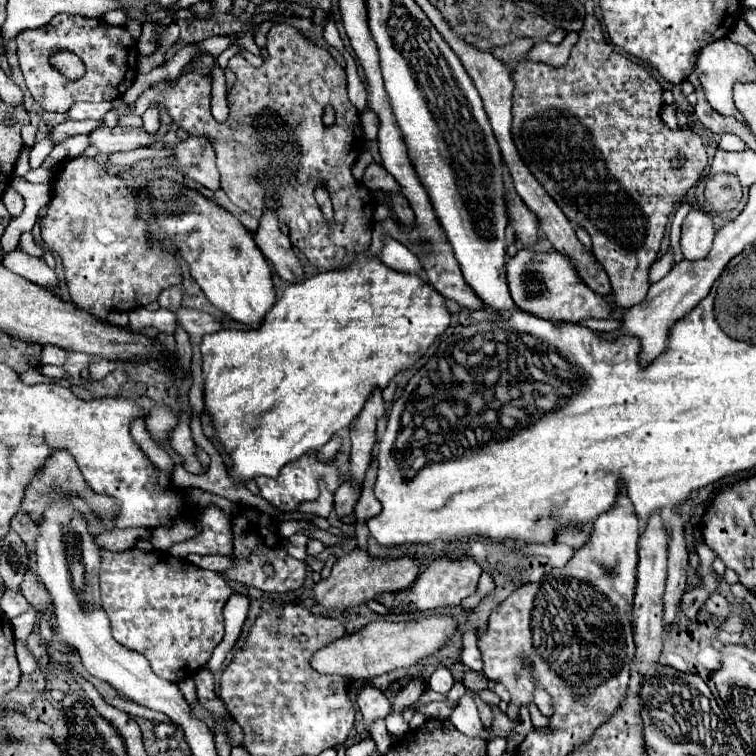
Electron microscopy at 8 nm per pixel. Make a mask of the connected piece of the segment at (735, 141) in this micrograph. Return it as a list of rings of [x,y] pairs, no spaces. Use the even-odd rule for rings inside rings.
[[[726,133],[726,135],[720,137],[718,149],[722,149],[722,151],[744,151],[746,145],[744,145],[744,141],[740,141],[736,135],[728,135],[728,133]]]

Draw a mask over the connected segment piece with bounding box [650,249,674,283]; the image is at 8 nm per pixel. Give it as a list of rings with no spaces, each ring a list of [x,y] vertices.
[[[668,249],[668,251],[652,265],[652,269],[650,269],[650,281],[652,281],[652,283],[654,283],[654,281],[660,281],[660,279],[672,269],[672,265],[674,265],[674,251]]]

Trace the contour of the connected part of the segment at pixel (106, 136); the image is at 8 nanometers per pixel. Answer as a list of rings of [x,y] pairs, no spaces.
[[[98,127],[88,133],[90,145],[94,145],[102,155],[114,151],[130,151],[136,147],[148,147],[154,143],[154,137],[146,135],[144,129],[136,127]]]

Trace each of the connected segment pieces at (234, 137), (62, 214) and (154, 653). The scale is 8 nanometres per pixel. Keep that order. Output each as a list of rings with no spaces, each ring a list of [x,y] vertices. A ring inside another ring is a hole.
[[[286,23],[272,25],[266,35],[266,51],[268,59],[260,67],[252,67],[244,57],[232,57],[228,61],[228,69],[236,75],[236,81],[232,89],[228,89],[230,113],[224,123],[218,123],[210,113],[212,77],[200,75],[194,69],[184,71],[174,87],[170,87],[168,83],[158,83],[146,89],[136,99],[134,111],[142,115],[150,105],[162,105],[178,127],[192,135],[206,137],[216,151],[216,165],[222,177],[220,187],[228,193],[230,201],[260,219],[264,209],[260,205],[246,205],[246,191],[254,187],[264,197],[272,197],[272,201],[276,203],[276,217],[290,229],[288,237],[292,245],[296,245],[320,271],[338,269],[348,253],[362,253],[370,247],[372,219],[378,205],[376,197],[352,175],[352,165],[364,151],[366,139],[362,135],[358,109],[350,103],[346,93],[346,67],[338,65],[326,49],[312,43],[300,29]],[[326,107],[332,107],[336,113],[334,125],[324,125],[322,121]],[[320,183],[326,183],[330,189],[330,197],[334,203],[332,223],[326,223],[314,199],[314,187]]]
[[[80,155],[54,169],[52,177],[52,199],[48,203],[48,213],[42,219],[42,241],[48,245],[48,249],[62,257],[66,285],[72,303],[78,309],[98,319],[106,319],[106,315],[112,311],[128,311],[140,307],[142,303],[152,303],[156,301],[160,289],[178,285],[182,281],[176,259],[168,249],[158,245],[154,237],[150,237],[148,225],[136,217],[136,205],[130,195],[134,187],[124,183],[114,169],[106,169],[94,159]]]
[[[102,549],[102,569],[100,569],[100,589],[102,607],[112,623],[112,637],[130,651],[138,651],[150,661],[152,671],[172,683],[194,677],[200,667],[208,663],[214,647],[224,637],[222,607],[232,595],[232,587],[216,571],[200,569],[186,559],[176,559],[166,551],[142,553],[138,549],[128,549],[122,553],[112,553]]]

